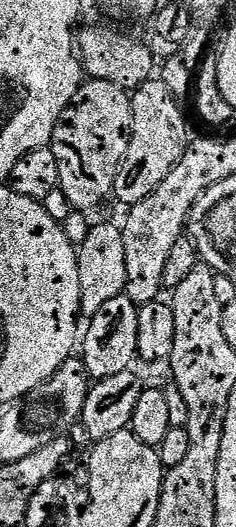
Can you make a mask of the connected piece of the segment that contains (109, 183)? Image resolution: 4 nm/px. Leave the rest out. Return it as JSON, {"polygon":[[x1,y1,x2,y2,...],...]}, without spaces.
{"polygon":[[86,80,53,130,51,148,59,163,60,196,69,200,69,209,90,211,113,192,117,170,127,155,129,132,133,129,130,94,115,83]]}

